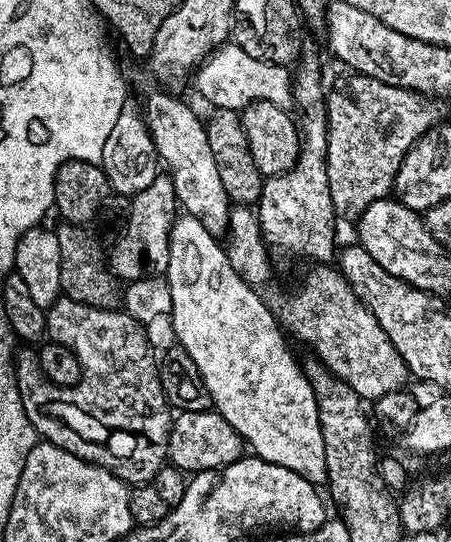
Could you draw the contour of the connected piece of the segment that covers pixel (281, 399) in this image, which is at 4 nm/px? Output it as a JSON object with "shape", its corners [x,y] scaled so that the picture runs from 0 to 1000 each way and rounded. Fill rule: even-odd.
{"shape":[[[417,397],[390,399],[379,413],[375,485],[366,506],[381,539],[384,611],[395,642],[408,644],[428,662],[446,699],[468,731],[475,760],[488,762],[561,827],[563,841],[601,856],[619,856],[696,891],[725,878],[721,810],[707,779],[703,736],[681,697],[674,675],[654,668],[636,638],[630,609],[612,579],[557,535],[559,528],[517,500],[503,461],[488,439],[448,417],[441,404]]]}

